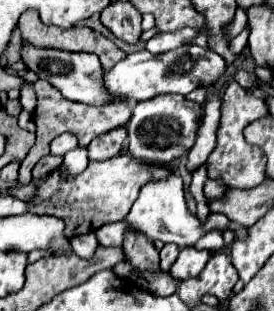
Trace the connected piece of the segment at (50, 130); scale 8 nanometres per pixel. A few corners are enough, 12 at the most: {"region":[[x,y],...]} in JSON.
{"region":[[35,82],[37,142],[19,168],[19,184],[71,132],[87,146],[131,118],[127,102],[87,106]]}

